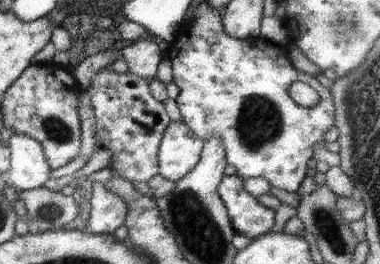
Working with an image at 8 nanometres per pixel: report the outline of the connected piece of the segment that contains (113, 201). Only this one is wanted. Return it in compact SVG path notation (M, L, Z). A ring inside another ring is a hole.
M93 182L91 189L86 231L91 234L113 234L125 221L127 204L100 183Z

